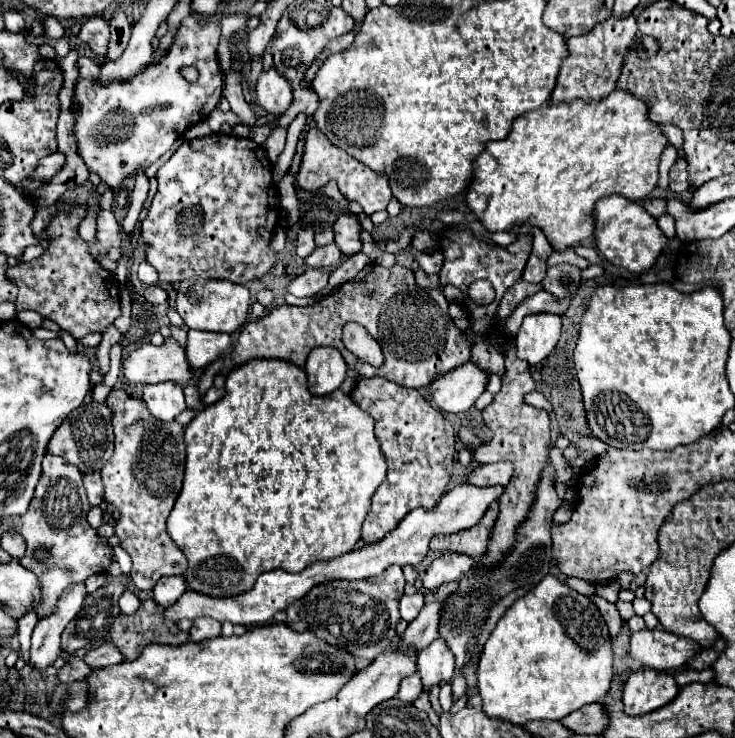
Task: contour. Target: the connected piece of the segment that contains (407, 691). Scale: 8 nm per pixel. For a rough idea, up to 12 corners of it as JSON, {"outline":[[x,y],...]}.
{"outline":[[418,672],[402,680],[398,698],[414,702],[422,694]]}

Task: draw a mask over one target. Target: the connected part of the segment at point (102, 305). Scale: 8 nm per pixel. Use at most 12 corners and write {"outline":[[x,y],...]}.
{"outline":[[88,204],[54,214],[48,248],[8,266],[16,312],[76,340],[120,314],[118,280],[78,236]]}

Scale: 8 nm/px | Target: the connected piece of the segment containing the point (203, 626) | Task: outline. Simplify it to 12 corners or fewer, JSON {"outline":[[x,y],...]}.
{"outline":[[196,618],[190,640],[202,642],[220,636],[220,622]]}

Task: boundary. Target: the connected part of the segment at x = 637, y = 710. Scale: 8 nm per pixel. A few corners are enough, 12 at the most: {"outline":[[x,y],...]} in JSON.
{"outline":[[640,668],[624,684],[624,712],[648,714],[678,696],[670,672]]}

